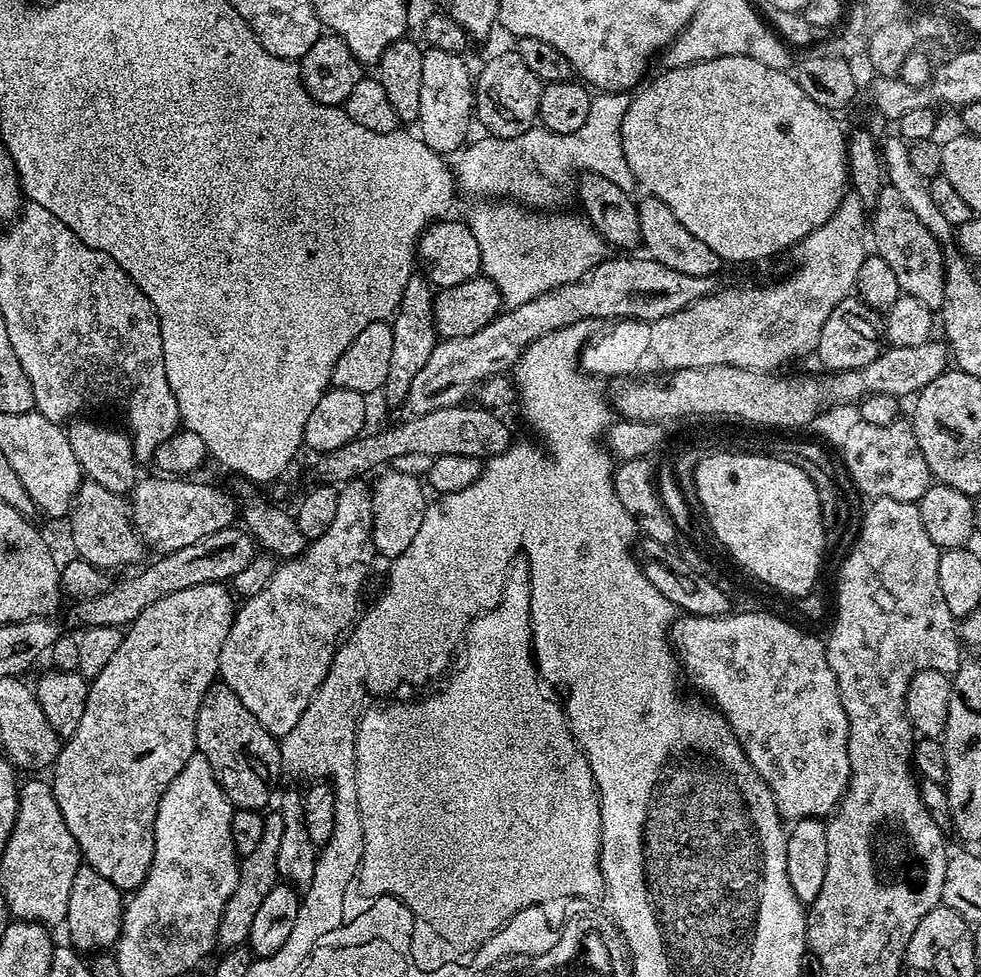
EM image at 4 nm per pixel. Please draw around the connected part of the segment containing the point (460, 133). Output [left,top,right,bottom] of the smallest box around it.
[416,47,474,154]

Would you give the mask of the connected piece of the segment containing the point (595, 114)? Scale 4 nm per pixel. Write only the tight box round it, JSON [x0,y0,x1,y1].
[510,92,637,206]

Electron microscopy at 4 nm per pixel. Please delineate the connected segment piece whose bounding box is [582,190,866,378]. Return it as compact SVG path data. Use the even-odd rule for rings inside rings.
M845 191L844 197L840 199L840 205L834 210L834 214L830 214L830 218L826 218L826 222L822 222L822 226L818 226L810 234L806 234L806 238L802 238L791 249L790 255L796 263L796 269L789 274L785 280L780 280L777 284L768 284L763 288L760 284L744 284L741 288L724 288L721 290L713 290L708 296L704 296L698 302L694 302L688 308L678 310L678 314L670 314L666 318L658 318L651 322L643 320L616 320L611 325L612 328L605 336L600 336L591 341L585 347L582 353L583 371L593 374L595 377L600 376L632 376L635 372L650 372L652 374L656 367L668 368L664 370L675 370L677 368L709 368L710 366L718 366L719 364L729 364L735 368L753 368L755 372L771 372L775 373L783 364L788 364L791 360L796 360L799 356L815 353L816 343L822 334L822 326L826 322L826 318L830 318L830 314L838 306L838 302L849 299L850 293L856 287L856 279L858 278L858 269L861 268L862 262L866 255L864 249L864 240L866 244L866 206L858 198L858 194L854 191Z

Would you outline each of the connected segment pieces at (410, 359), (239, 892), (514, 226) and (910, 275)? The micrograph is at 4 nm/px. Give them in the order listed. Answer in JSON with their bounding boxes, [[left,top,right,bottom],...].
[[382,274,438,406],[218,810,282,950],[466,202,605,305],[870,186,944,310]]

